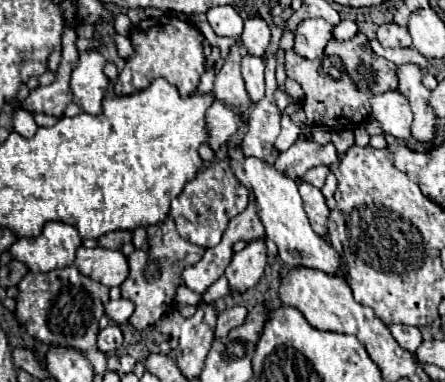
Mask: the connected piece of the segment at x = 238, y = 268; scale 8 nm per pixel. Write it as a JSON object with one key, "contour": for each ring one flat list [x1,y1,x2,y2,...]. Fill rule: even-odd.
{"contour":[[262,238,248,242,242,252,236,252,230,266,226,268,226,276,228,276,232,290,244,292,244,290,252,288,264,274,266,258,268,258,266,242]]}

